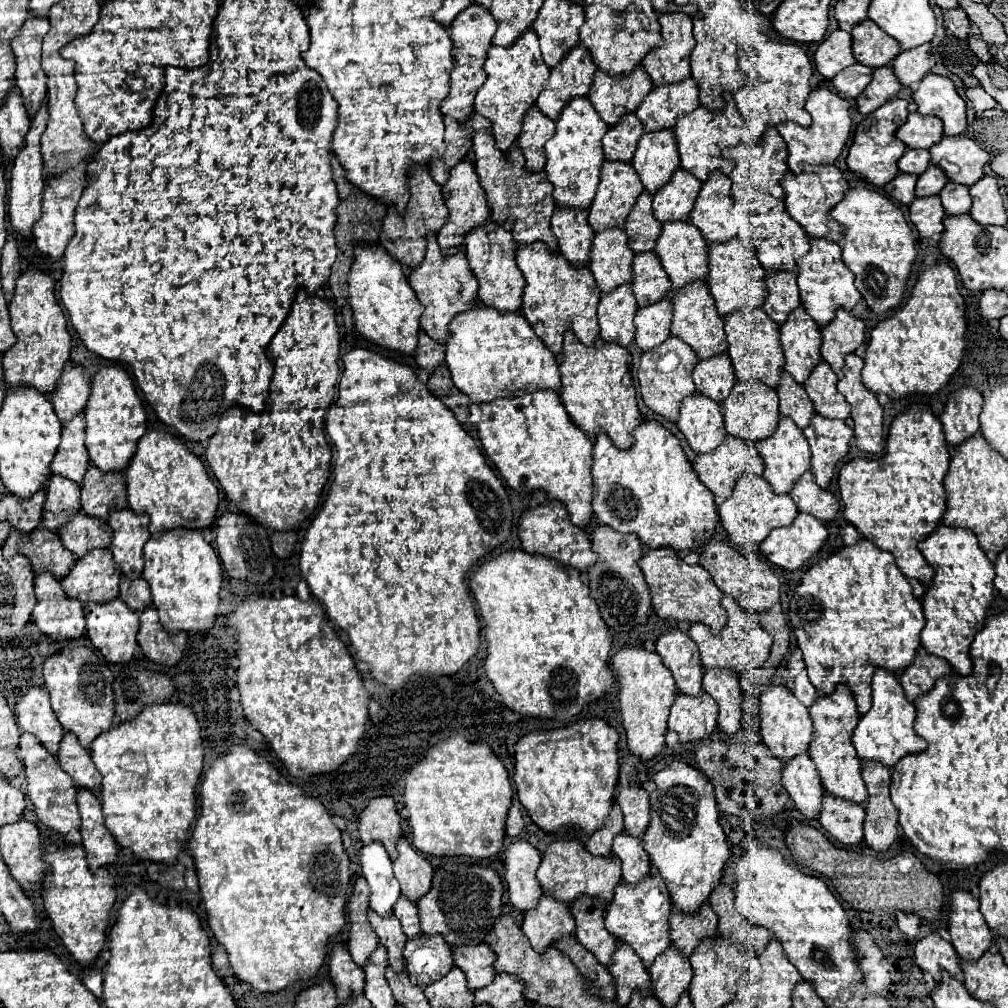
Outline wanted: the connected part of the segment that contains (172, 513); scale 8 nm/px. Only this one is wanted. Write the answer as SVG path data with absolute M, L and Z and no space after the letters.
M163 429L147 431L137 445L137 453L131 459L125 477L129 507L135 513L149 515L151 535L171 531L171 527L207 529L215 523L219 491L207 475L201 459L193 455L179 437Z

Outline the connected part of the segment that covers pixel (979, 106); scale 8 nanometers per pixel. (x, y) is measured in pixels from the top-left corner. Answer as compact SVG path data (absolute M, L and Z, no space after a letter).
M979 85L965 89L965 95L967 95L967 99L973 103L975 111L985 111L985 109L997 107L997 101L995 101L991 95L987 95Z

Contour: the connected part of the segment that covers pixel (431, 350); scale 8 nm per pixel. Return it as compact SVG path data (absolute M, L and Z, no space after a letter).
M421 331L415 361L421 369L425 369L431 375L439 365L445 363L445 345L433 341L425 331Z

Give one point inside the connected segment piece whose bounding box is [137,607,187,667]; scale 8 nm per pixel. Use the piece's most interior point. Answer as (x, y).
(157, 644)

